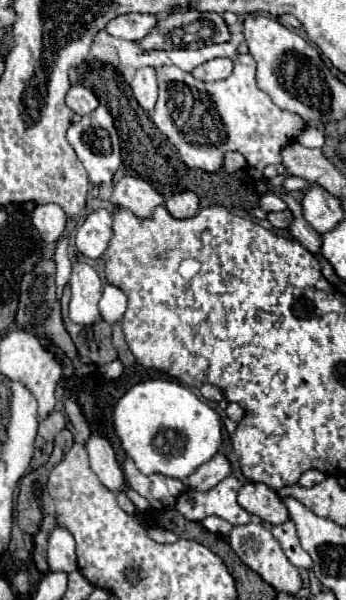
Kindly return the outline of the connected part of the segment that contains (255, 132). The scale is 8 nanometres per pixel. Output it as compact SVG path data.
M249 53L239 55L233 61L233 73L225 81L215 81L215 83L197 81L191 73L179 67L157 67L157 77L159 77L159 87L161 87L161 97L157 99L157 121L153 123L169 139L169 143L177 147L187 167L213 173L221 169L225 151L239 151L251 167L265 169L269 163L279 163L281 149L305 129L305 121L299 115L279 109L271 101L271 97L257 87L255 61L251 59Z

